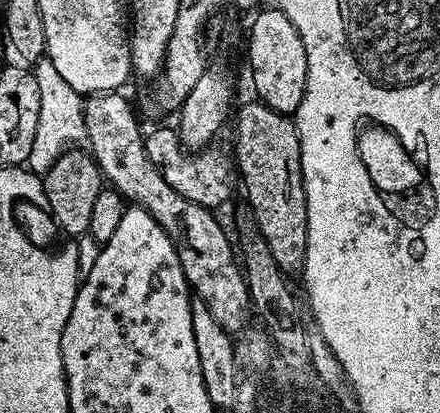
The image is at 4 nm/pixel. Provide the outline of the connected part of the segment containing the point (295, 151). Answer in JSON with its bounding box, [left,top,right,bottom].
[235,102,307,274]

